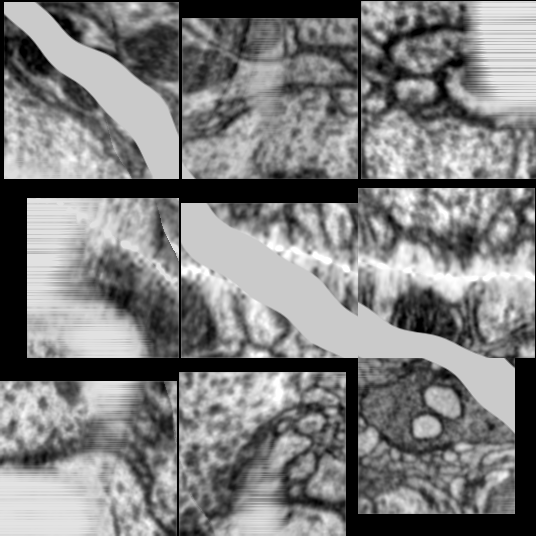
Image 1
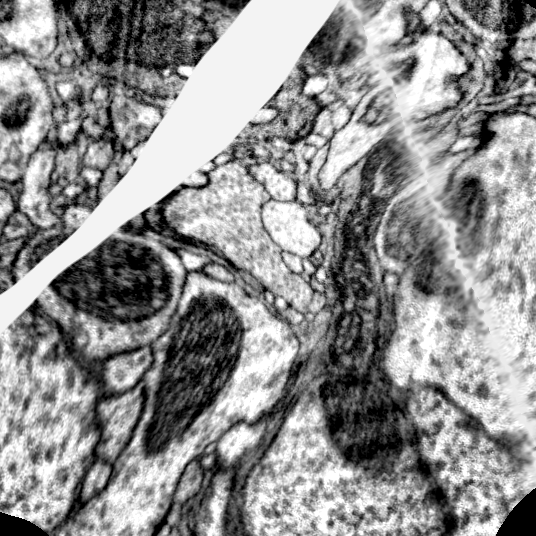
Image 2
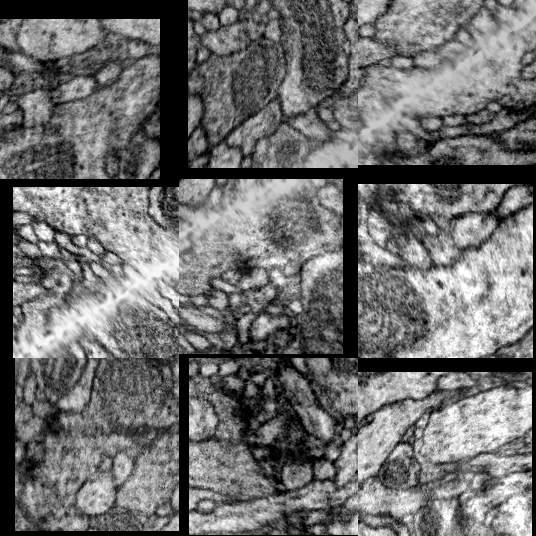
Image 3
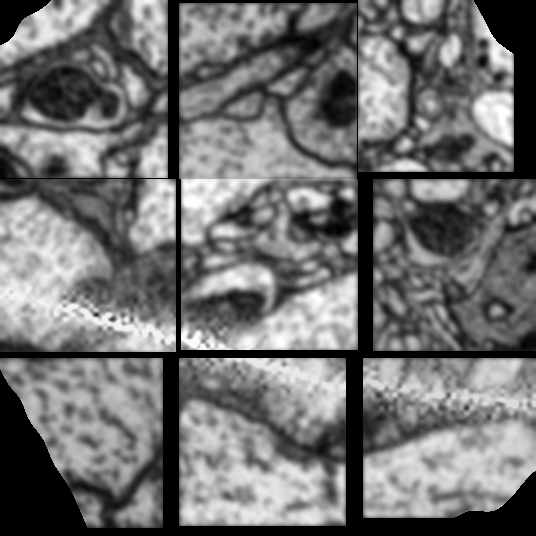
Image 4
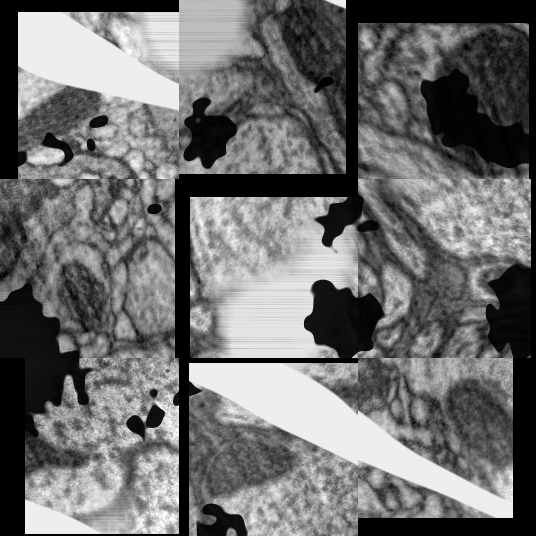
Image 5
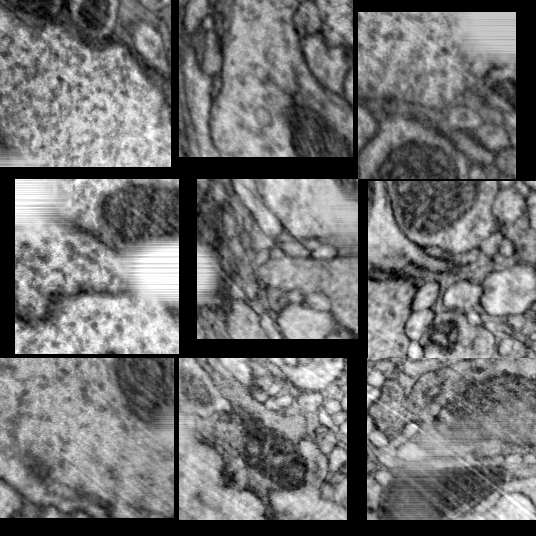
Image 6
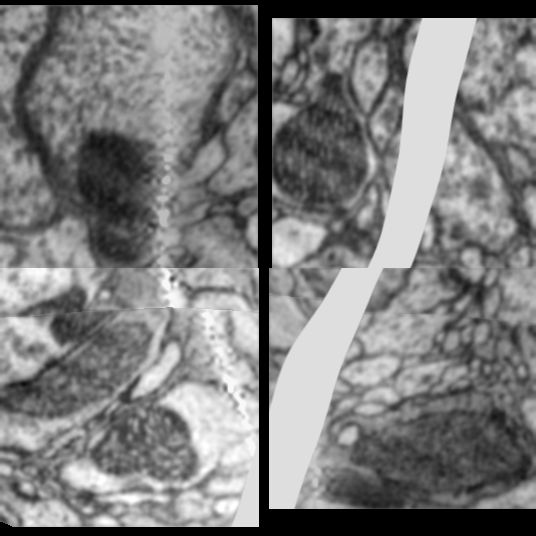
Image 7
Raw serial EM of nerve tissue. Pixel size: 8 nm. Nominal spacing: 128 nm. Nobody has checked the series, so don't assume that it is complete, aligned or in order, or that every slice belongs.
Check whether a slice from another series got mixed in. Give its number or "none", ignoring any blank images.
3

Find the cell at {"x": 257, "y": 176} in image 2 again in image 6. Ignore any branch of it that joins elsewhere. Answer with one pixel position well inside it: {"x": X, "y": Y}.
{"x": 317, "y": 377}

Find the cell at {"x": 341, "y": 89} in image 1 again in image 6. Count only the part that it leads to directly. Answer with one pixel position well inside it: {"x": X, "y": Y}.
{"x": 328, "y": 67}

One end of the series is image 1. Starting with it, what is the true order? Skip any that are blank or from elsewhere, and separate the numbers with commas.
1, 4, 5, 6, 2, 7

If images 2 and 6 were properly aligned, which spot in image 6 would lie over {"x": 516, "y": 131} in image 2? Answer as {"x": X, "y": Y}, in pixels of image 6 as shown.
{"x": 156, "y": 484}

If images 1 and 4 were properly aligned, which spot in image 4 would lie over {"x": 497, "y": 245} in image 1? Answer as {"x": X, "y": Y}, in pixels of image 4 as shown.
{"x": 431, "y": 117}

